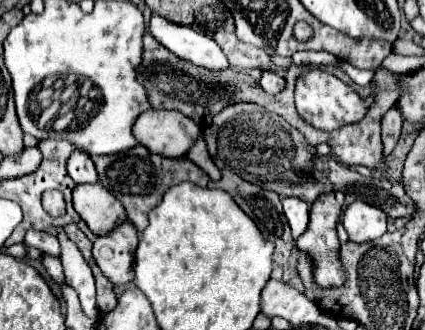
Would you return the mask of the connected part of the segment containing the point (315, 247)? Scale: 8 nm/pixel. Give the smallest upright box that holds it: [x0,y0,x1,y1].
[296,191,346,289]

